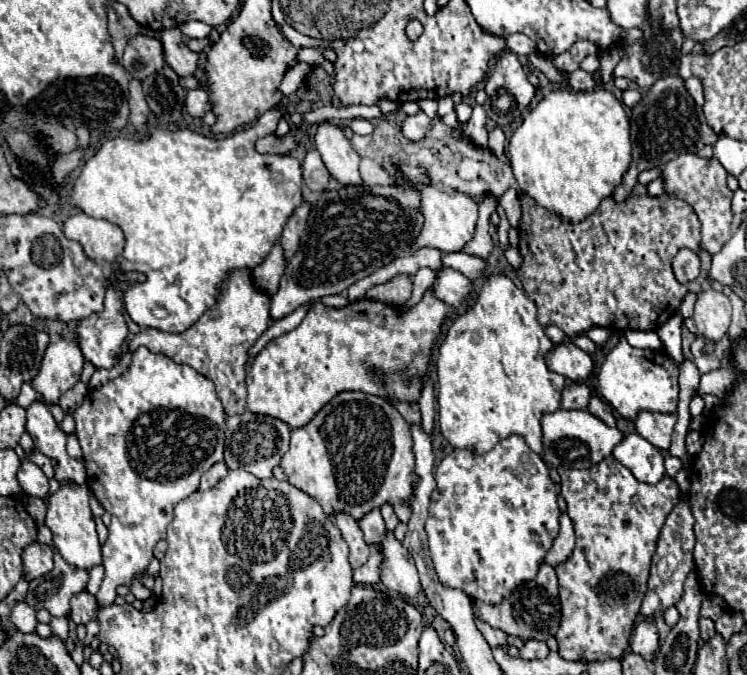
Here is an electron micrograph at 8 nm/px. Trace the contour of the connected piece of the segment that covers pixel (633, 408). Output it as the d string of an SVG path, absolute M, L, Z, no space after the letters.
M619 338L617 346L607 354L605 364L601 366L599 390L615 412L627 420L633 420L633 414L637 414L637 410L675 412L679 394L677 376L677 364L663 350L637 350L629 346L625 338Z

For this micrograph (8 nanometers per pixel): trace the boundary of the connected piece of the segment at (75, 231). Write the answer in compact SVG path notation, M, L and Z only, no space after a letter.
M83 212L65 220L63 234L69 240L77 240L91 260L107 264L113 264L125 246L123 230L117 224L91 218Z

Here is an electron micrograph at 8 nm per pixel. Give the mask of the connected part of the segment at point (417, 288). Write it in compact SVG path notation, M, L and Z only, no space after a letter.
M421 268L415 276L413 276L413 294L411 294L411 298L403 304L403 310L407 310L407 308L411 308L413 304L417 304L419 300L421 300L421 296L423 296L423 292L433 284L433 280L435 280L435 272L431 270L431 268Z

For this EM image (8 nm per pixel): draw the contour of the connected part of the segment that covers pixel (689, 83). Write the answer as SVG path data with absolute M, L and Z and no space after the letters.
M690 77L685 81L685 87L687 92L697 100L697 102L701 102L703 104L703 90L701 81L697 77Z

